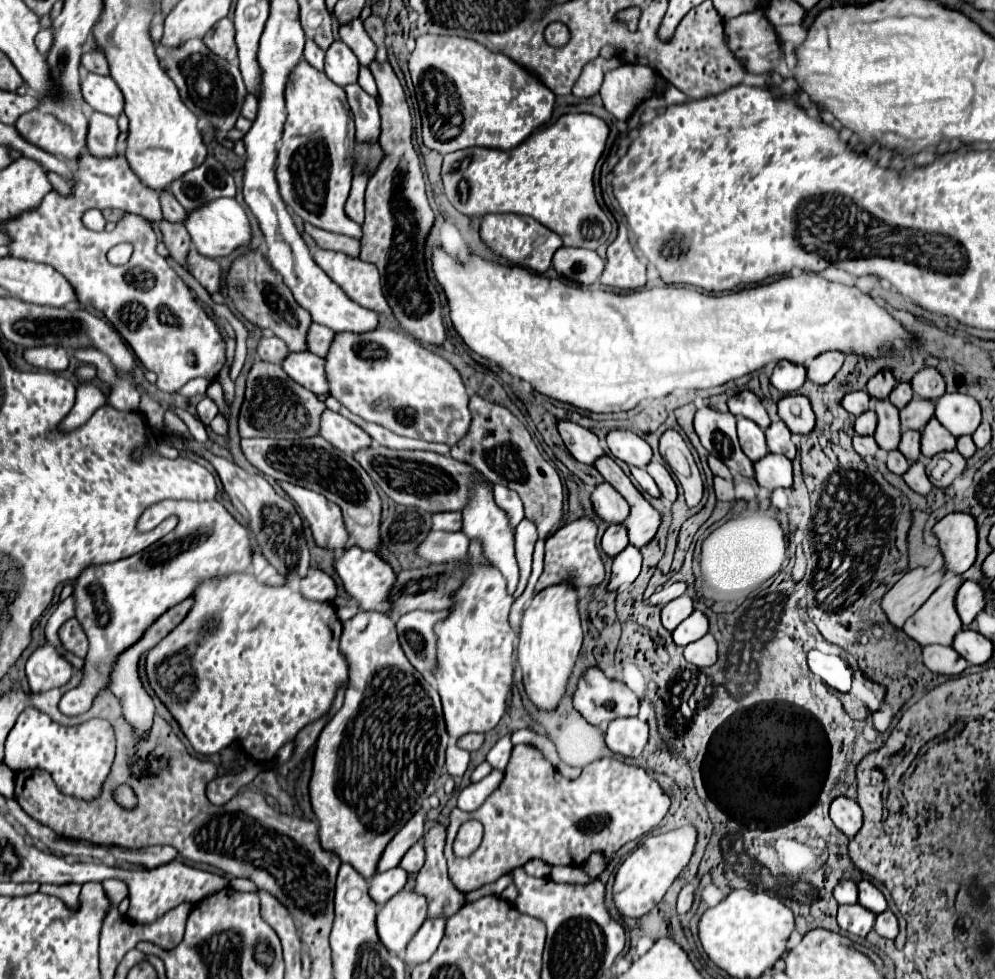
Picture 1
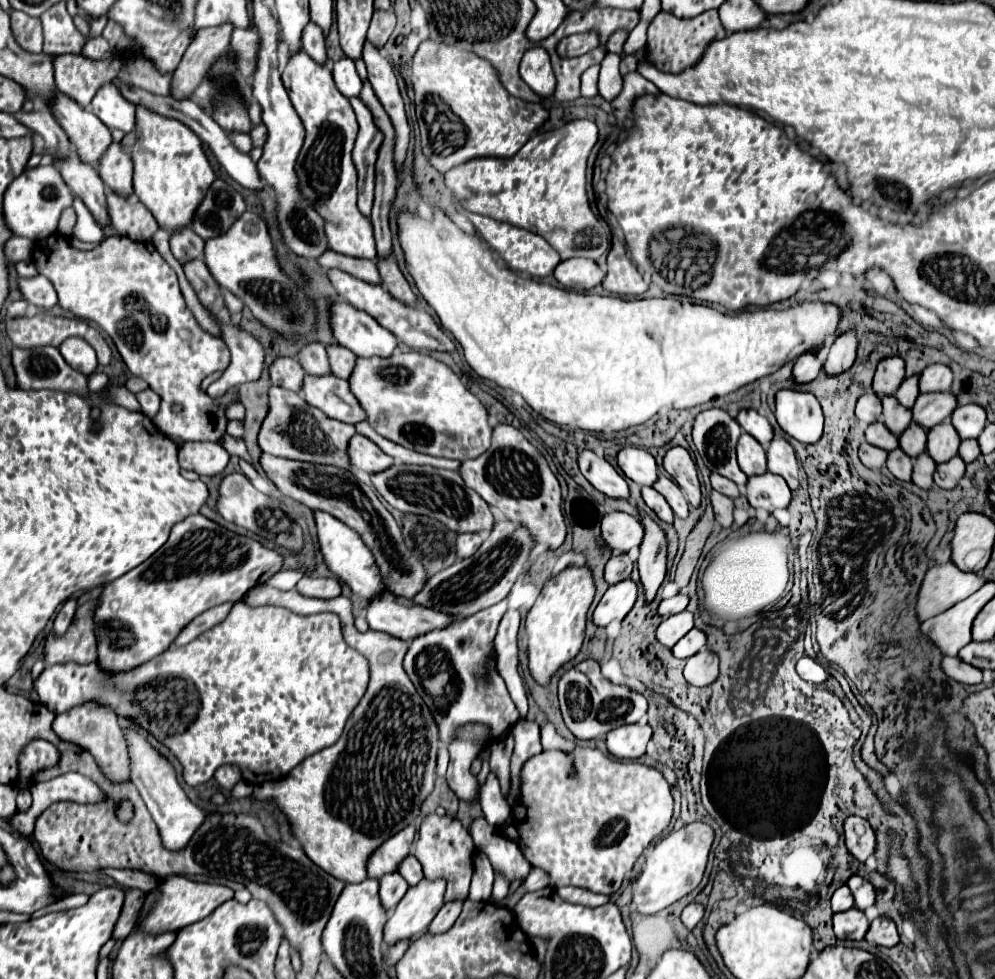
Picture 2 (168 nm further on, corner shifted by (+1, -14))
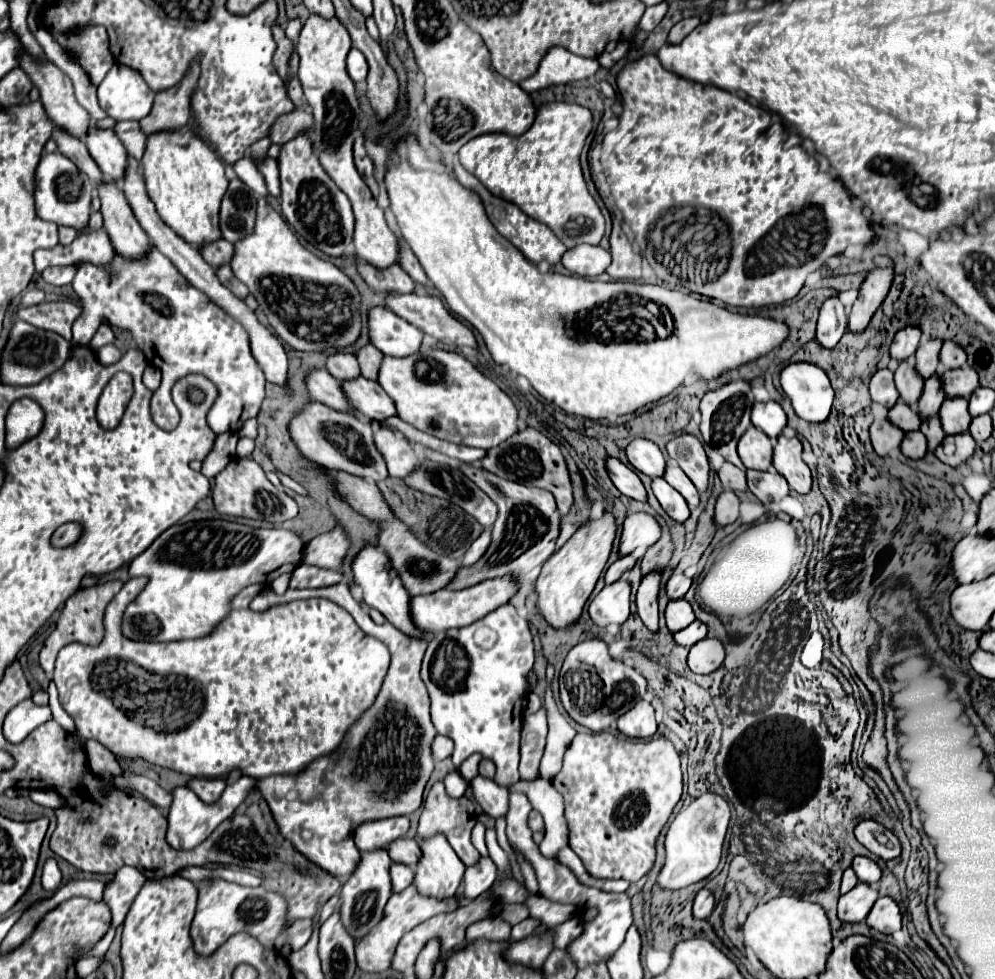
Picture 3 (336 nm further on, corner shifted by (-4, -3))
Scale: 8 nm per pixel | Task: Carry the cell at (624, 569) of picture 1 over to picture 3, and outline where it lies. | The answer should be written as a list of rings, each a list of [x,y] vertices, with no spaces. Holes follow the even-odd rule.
[[[617,580],[605,586],[589,604],[589,616],[599,626],[621,626],[629,618],[629,592],[631,586],[627,580]]]

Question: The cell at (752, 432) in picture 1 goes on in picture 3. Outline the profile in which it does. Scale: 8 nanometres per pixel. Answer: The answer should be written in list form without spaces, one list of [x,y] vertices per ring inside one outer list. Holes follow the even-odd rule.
[[[749,426],[749,430],[741,436],[737,452],[739,452],[739,458],[743,460],[745,468],[761,470],[761,472],[773,470],[771,440],[765,436],[765,432],[757,430],[755,426]]]

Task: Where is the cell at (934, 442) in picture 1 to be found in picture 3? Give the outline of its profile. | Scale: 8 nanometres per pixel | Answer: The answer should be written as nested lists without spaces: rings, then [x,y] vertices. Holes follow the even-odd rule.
[[[949,396],[949,398],[945,398],[945,402],[941,406],[941,412],[939,412],[939,418],[941,418],[945,434],[967,432],[967,428],[971,424],[971,416],[969,416],[967,404],[969,402],[963,396]]]

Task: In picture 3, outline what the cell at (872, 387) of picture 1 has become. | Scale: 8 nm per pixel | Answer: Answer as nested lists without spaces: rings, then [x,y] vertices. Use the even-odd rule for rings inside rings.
[[[907,326],[895,334],[895,340],[891,344],[891,356],[897,360],[905,360],[915,354],[921,338],[919,326]]]

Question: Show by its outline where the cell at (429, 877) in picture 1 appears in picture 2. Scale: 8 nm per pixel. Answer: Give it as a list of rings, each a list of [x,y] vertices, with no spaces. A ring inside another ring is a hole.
[[[428,815],[422,821],[418,839],[414,843],[414,855],[424,867],[424,879],[434,881],[434,879],[444,879],[446,881],[446,893],[444,901],[464,901],[468,897],[468,887],[470,887],[470,877],[472,877],[472,863],[470,863],[470,853],[474,851],[472,837],[468,831],[462,827],[460,821],[454,817],[438,817]]]

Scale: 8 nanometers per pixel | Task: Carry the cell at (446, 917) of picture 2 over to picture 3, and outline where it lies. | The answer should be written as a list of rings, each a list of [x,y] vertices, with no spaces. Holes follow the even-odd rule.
[[[485,856],[485,858],[479,858],[477,864],[473,864],[471,868],[467,868],[465,872],[465,880],[463,880],[463,898],[477,898],[481,896],[483,892],[487,892],[493,882],[497,878],[497,866],[495,862]]]

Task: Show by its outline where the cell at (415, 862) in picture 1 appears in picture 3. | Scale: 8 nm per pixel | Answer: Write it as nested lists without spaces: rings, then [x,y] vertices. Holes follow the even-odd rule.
[[[397,838],[389,844],[389,856],[393,862],[415,866],[417,860],[421,858],[421,848],[413,838]]]

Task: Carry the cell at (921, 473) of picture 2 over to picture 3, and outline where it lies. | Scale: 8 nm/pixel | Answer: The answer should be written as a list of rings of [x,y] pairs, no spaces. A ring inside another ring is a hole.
[[[937,414],[921,422],[921,432],[925,432],[925,436],[929,440],[929,452],[933,452],[937,448],[937,444],[945,438],[945,432],[941,428],[941,422],[939,422]]]

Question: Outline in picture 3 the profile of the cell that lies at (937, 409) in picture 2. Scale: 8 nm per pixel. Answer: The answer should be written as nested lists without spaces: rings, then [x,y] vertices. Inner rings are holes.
[[[971,366],[945,370],[941,374],[941,378],[943,378],[943,388],[945,388],[947,396],[965,396],[965,398],[969,398],[973,388],[979,386],[979,374]]]

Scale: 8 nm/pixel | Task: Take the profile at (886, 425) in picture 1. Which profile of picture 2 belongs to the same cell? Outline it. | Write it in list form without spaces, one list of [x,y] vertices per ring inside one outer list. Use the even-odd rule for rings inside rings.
[[[886,397],[882,399],[882,423],[888,427],[888,431],[892,431],[894,435],[902,435],[902,431],[910,425],[912,421],[912,411],[906,407],[900,407],[900,403],[896,403],[896,397]]]

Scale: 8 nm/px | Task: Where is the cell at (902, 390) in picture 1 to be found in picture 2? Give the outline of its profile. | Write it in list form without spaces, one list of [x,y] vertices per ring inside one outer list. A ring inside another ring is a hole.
[[[918,375],[912,377],[912,379],[904,379],[904,383],[900,385],[900,389],[896,391],[896,399],[900,405],[912,409],[914,407],[914,401],[918,397]]]

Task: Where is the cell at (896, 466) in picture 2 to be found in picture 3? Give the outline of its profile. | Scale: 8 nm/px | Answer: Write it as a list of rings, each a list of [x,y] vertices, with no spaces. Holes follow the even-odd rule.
[[[915,430],[915,432],[907,432],[905,434],[905,440],[901,444],[901,452],[907,456],[907,458],[923,458],[927,454],[927,438],[921,430]]]

